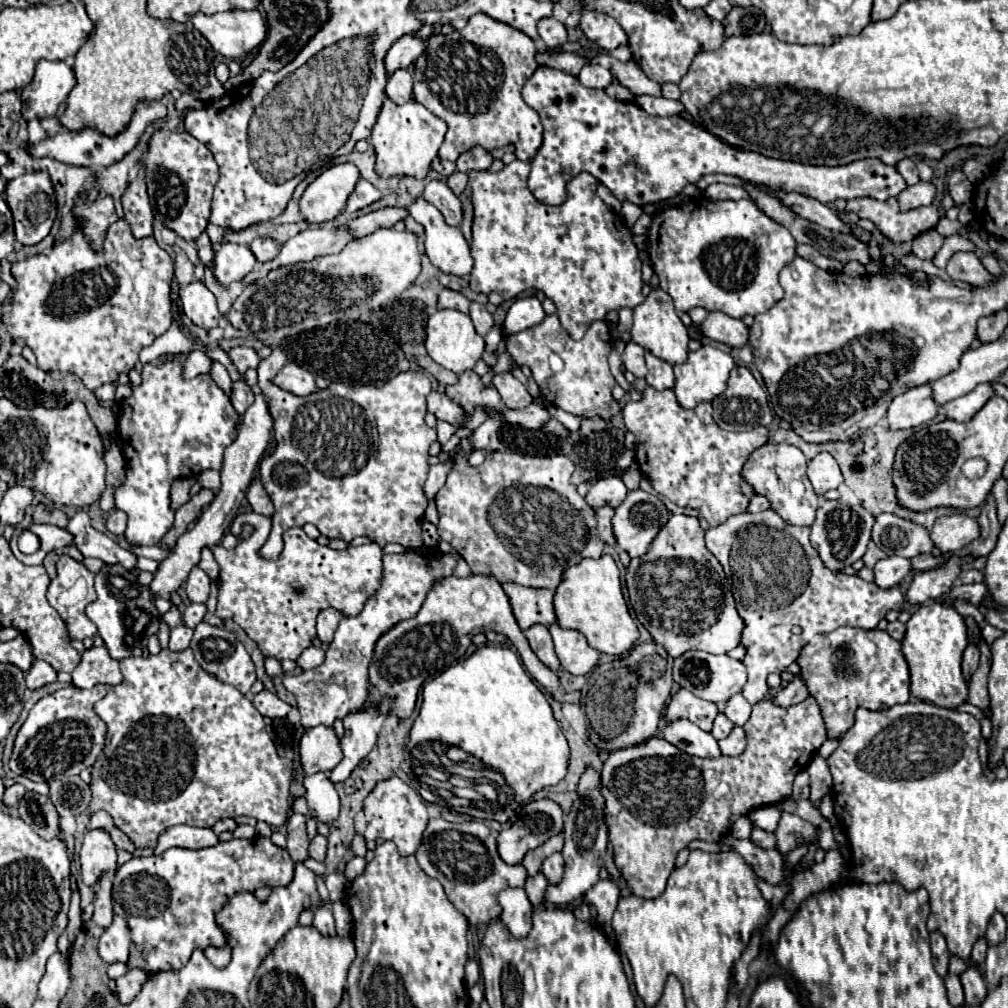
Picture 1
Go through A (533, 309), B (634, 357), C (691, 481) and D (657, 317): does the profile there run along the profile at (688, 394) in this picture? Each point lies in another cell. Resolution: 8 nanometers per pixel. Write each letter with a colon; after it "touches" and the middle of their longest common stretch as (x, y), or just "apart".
A: apart
B: apart
C: touches (686, 407)
D: touches (684, 361)

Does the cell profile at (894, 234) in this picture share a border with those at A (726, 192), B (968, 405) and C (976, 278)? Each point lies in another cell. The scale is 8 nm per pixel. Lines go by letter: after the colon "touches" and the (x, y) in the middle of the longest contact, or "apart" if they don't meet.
A: apart
B: apart
C: apart

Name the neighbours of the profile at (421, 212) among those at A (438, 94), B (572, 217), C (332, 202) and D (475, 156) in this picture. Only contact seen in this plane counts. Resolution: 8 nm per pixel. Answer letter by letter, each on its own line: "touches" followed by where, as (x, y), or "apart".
A: apart
B: touches (472, 260)
C: apart
D: apart

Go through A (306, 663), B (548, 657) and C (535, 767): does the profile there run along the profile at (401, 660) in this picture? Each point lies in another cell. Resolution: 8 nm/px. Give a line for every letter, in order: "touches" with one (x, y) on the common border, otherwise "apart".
A: apart
B: touches (537, 655)
C: touches (524, 667)

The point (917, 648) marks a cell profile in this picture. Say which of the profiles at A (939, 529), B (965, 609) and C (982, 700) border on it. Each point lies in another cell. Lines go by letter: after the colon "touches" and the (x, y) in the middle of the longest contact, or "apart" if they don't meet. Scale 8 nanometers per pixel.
A: apart
B: touches (958, 612)
C: touches (967, 691)

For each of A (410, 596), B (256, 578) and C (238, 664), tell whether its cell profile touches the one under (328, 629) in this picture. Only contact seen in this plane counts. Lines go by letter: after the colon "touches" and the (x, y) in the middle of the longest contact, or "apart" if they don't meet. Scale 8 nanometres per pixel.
A: touches (335, 630)
B: touches (324, 609)
C: apart

